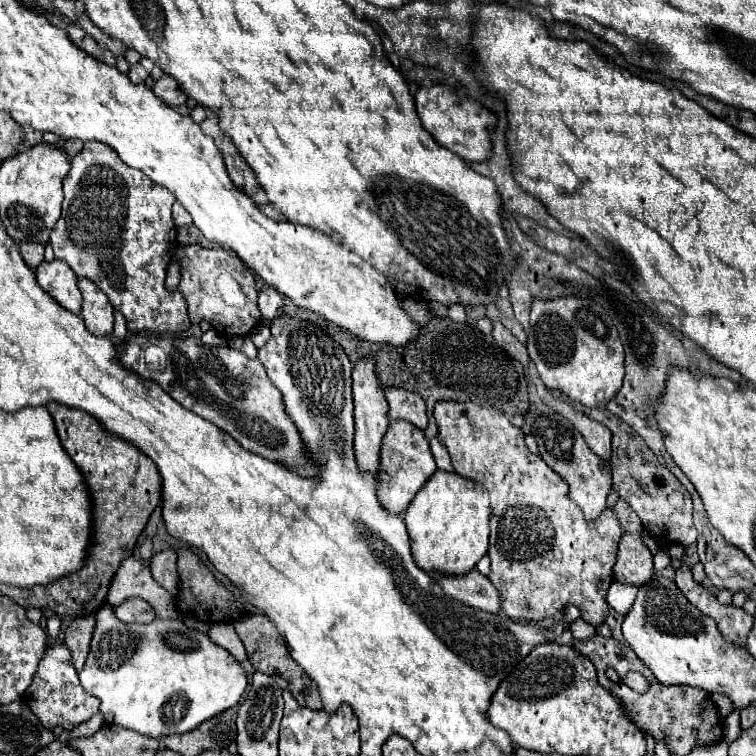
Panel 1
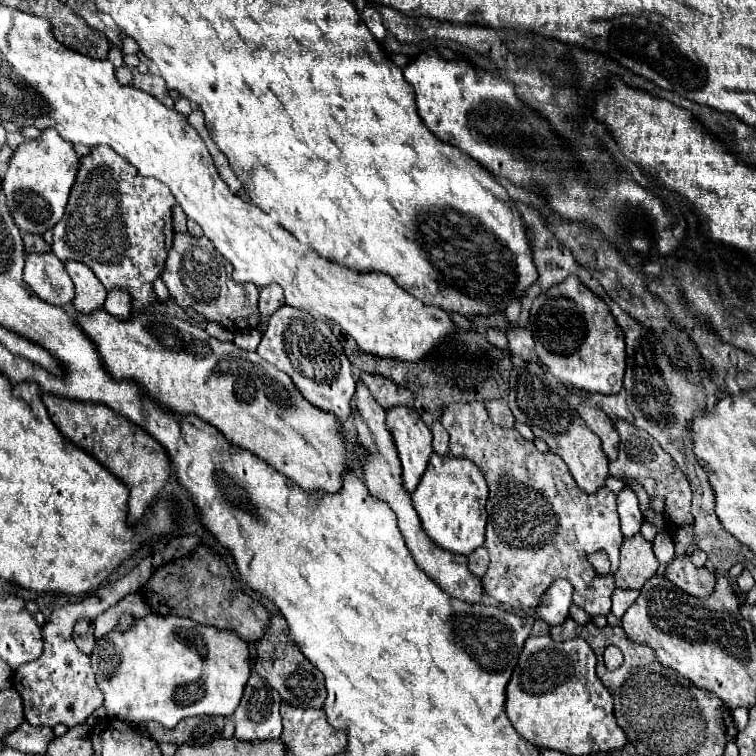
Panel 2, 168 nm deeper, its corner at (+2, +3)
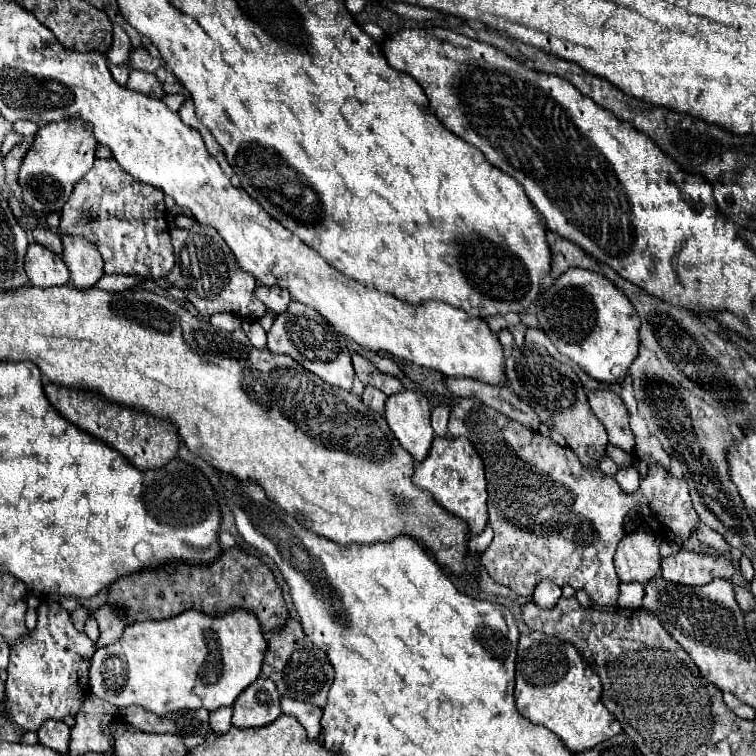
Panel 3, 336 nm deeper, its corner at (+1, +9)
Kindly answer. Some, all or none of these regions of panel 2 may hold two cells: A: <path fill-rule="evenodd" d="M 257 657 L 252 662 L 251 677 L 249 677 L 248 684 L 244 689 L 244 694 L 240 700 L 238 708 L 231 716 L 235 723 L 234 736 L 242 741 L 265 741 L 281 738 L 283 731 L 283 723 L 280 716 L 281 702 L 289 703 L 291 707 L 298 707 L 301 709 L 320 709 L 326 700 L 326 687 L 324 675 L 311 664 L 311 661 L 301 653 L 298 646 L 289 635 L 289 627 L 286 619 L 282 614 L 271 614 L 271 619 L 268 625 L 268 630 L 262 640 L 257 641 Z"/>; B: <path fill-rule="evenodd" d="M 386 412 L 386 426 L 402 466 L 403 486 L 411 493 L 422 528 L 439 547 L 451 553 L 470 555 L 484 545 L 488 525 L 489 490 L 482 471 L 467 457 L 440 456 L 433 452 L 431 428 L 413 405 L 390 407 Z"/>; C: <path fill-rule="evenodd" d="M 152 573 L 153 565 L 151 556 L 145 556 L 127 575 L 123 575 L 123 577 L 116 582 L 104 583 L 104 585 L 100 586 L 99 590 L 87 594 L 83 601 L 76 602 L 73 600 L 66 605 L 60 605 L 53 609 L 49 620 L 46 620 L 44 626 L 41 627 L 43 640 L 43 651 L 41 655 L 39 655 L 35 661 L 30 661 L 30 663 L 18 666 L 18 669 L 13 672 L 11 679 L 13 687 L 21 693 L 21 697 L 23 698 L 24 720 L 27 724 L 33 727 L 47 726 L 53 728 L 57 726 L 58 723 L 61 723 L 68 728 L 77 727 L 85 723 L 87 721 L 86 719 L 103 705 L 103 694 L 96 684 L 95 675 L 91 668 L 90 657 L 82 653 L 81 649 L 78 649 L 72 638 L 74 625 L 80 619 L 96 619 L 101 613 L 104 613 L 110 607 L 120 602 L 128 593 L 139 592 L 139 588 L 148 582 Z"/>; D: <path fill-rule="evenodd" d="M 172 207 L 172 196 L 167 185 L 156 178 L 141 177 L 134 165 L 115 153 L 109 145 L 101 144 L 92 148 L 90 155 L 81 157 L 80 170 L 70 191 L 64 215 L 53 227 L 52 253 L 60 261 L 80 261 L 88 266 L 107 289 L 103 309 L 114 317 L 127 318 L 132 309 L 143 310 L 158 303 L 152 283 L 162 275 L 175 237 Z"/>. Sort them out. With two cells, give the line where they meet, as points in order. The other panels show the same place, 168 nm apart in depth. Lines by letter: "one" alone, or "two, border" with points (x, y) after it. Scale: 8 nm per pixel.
A: two, border (252, 671), (264, 679), (282, 700)
B: two, border (432, 451), (426, 467), (411, 494)
C: one
D: two, border (107, 291), (111, 288), (125, 288), (130, 295), (130, 305), (132, 308)

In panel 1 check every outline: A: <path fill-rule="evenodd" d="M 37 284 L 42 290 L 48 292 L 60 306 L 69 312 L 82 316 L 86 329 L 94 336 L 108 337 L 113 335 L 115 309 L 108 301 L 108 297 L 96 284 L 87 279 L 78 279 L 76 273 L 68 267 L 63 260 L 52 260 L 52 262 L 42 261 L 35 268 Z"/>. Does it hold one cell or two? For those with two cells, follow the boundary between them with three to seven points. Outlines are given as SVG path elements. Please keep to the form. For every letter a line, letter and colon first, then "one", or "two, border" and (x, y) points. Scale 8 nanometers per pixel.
A: two, border (78, 279), (77, 287), (82, 297), (81, 314)

